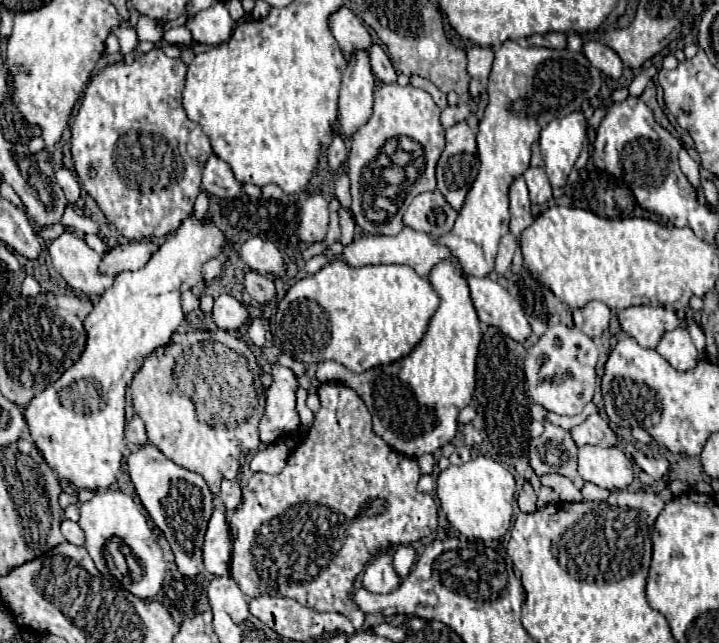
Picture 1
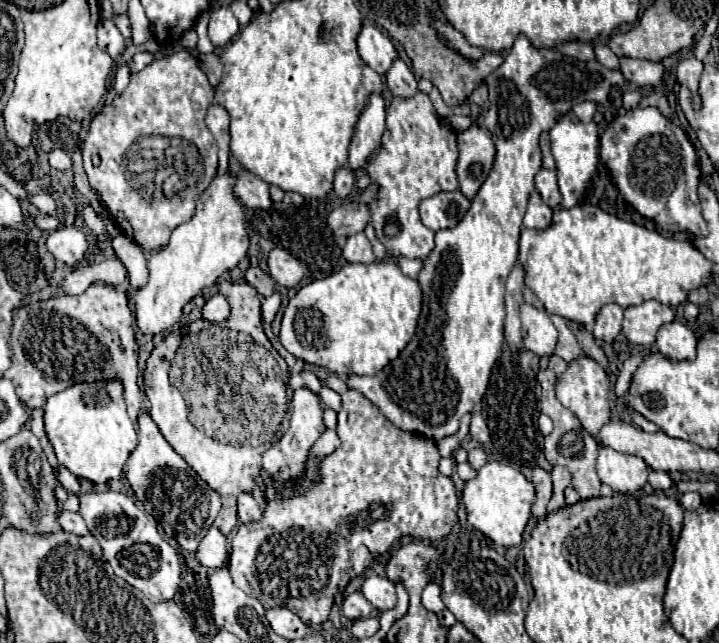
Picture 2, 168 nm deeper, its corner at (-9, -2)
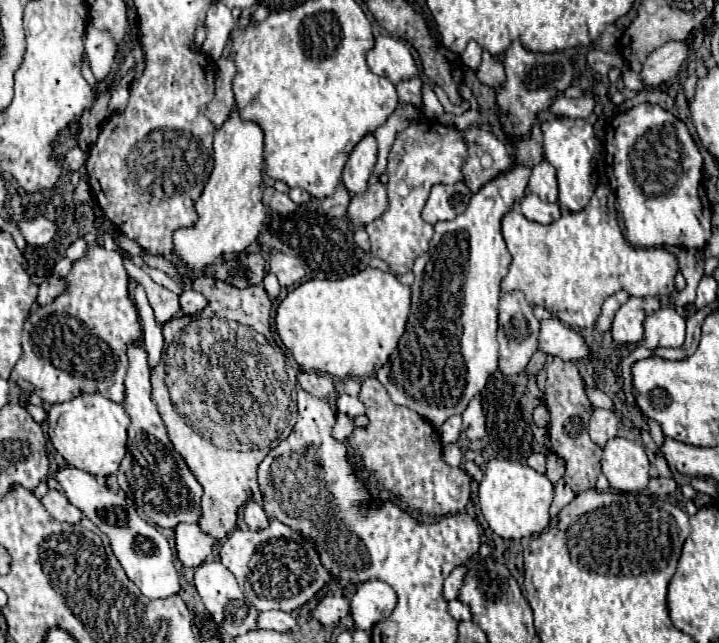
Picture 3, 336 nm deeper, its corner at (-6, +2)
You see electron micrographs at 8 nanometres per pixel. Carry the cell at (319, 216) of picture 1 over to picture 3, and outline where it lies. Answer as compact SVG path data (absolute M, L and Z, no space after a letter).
M377 182L369 186L361 196L353 196L347 206L347 220L357 226L367 226L375 218L379 218L387 208L387 192L385 184Z

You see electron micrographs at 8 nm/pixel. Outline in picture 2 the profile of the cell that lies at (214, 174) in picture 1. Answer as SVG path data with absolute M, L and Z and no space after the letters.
M242 170L240 174L236 174L236 196L242 200L242 204L246 208L262 208L262 210L270 210L272 206L272 198L268 192L268 184L264 180L260 180L256 174Z

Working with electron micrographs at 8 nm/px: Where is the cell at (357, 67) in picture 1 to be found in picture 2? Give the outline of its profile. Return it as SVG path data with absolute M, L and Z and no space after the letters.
M372 94L370 102L366 104L356 124L356 132L354 132L350 154L348 154L348 168L356 172L366 166L366 162L380 148L380 138L384 134L384 128L386 128L384 100L380 94Z

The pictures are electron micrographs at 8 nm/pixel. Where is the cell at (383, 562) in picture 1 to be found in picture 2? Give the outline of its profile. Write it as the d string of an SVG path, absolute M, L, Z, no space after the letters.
M386 576L366 578L360 592L378 612L386 612L386 610L396 608L396 588Z

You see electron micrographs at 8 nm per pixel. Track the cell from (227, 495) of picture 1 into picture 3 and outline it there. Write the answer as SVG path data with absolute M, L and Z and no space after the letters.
M249 500L245 504L245 512L243 512L243 518L245 518L245 524L251 528L251 530L261 530L269 524L267 516L265 516L265 510L261 504Z

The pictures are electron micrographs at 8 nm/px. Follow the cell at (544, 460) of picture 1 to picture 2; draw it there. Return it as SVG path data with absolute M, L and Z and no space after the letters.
M552 356L550 358L550 366L544 372L538 374L538 382L542 384L540 406L542 406L542 412L546 416L550 416L552 422L554 422L554 430L546 436L546 450L544 452L546 452L546 458L548 458L548 462L552 466L562 464L562 466L566 466L570 470L570 474L572 474L572 488L580 494L580 498L586 500L586 498L596 498L600 494L600 484L602 482L600 482L598 474L596 474L596 468L594 468L600 444L584 430L580 420L568 408L564 408L558 402L558 398L556 398L556 392L554 392L556 390L556 380L558 380L558 376L562 372L566 372L566 368L568 368L568 364L562 358Z

